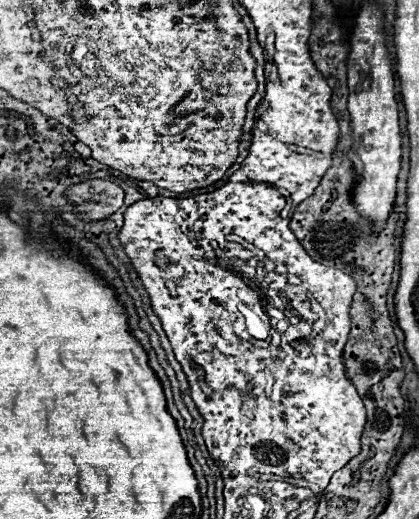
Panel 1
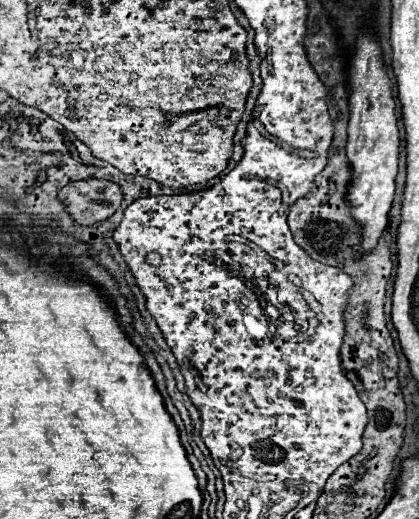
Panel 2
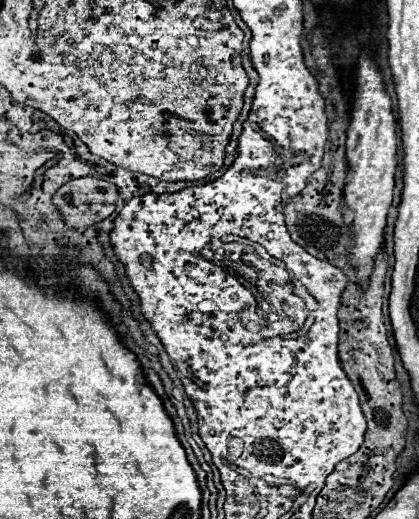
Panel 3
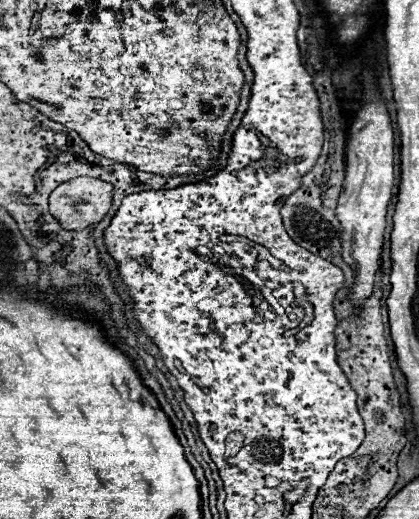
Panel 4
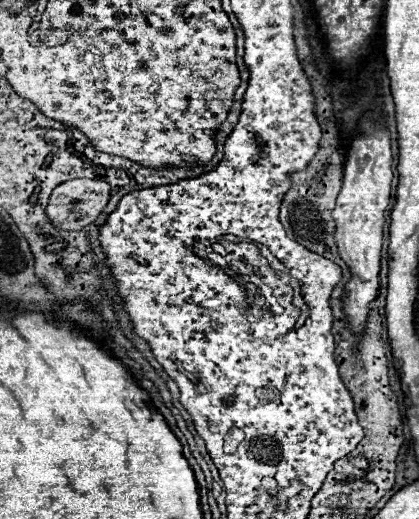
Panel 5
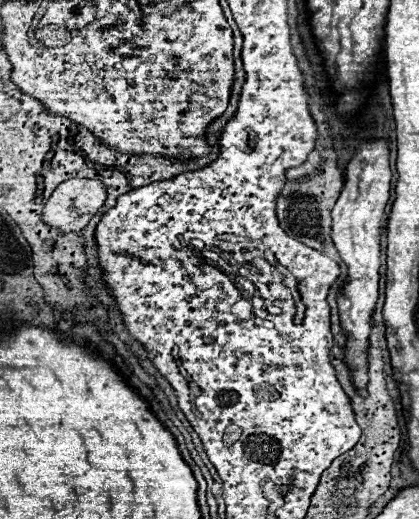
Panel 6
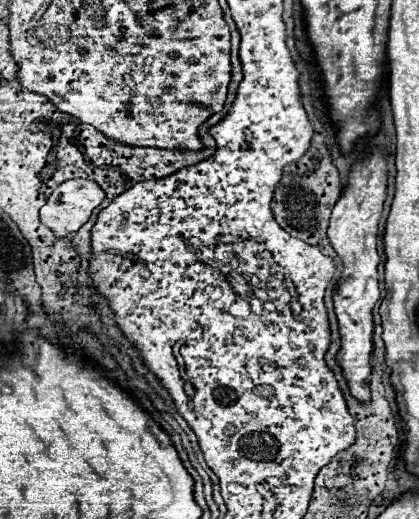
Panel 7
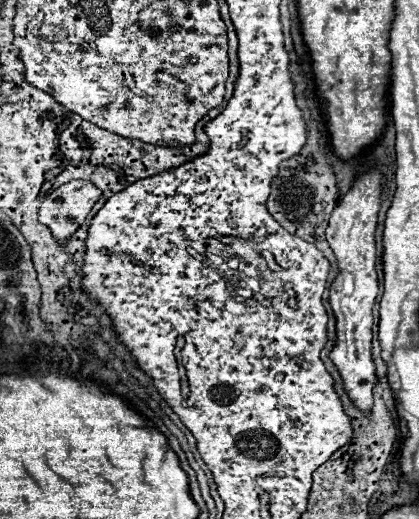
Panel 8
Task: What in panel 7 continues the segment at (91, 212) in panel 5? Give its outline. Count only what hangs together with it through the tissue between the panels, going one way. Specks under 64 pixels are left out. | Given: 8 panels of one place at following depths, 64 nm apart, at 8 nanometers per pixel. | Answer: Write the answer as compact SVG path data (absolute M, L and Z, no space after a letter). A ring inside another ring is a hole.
M76 178L62 182L40 208L40 220L58 238L64 238L86 224L92 210L104 198L106 194L92 180Z

